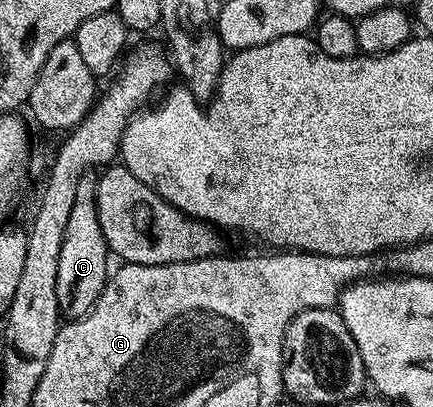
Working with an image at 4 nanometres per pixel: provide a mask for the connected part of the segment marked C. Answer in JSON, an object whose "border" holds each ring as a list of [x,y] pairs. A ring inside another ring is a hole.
{"border":[[[94,168],[82,172],[74,192],[74,208],[70,208],[70,220],[66,220],[66,236],[62,236],[62,252],[58,252],[58,278],[56,296],[61,311],[69,319],[81,318],[98,300],[110,277],[110,251],[102,236],[102,224],[98,224],[96,188],[99,171]]]}

